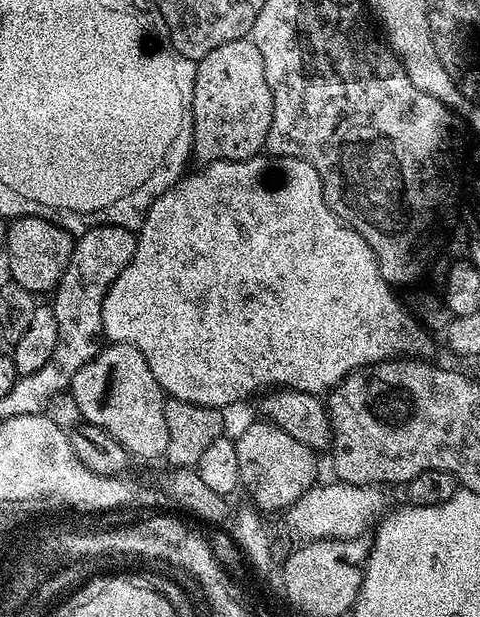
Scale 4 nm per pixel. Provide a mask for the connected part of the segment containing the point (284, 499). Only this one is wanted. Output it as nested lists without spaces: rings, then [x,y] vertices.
[[[258,422],[249,424],[235,439],[237,462],[241,465],[239,481],[242,490],[251,494],[251,499],[256,504],[251,503],[260,512],[283,513],[316,485],[315,474],[319,471],[318,465],[315,464],[317,455],[301,441],[289,437],[289,433],[285,433],[285,429],[275,423]]]

